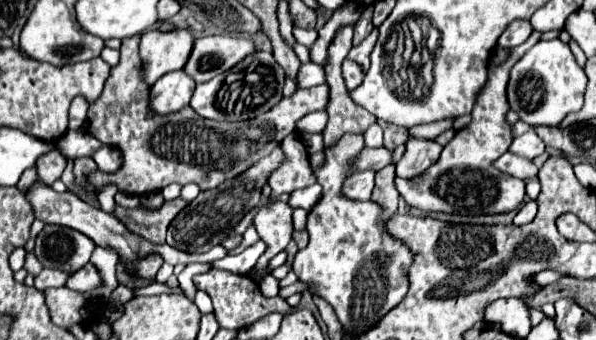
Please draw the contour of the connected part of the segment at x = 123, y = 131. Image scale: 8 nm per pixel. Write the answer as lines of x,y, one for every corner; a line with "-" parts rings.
128,37
122,41
120,47
120,61
116,67
110,69
110,77
104,85
104,91
100,95
100,99
90,105
88,109
88,133
94,135
96,139
100,139
106,145
114,145
122,151
122,167
114,173
102,173
96,171
90,175
90,181
94,183
96,191
100,191
102,185
106,183
116,183
120,191
130,193
130,195
144,195
144,193
154,193
154,191
162,191
166,185
170,183
196,183
202,191
204,189
214,189
220,183
224,183
226,179
232,179
240,173
244,173
248,167
252,167
252,163
256,163
258,159
270,155
286,135
290,135
294,131
294,123
298,119
302,119
308,113
314,111
324,111
330,103
330,89
326,87
326,83
310,87
310,89
296,89
296,93
292,97
284,97
278,105
274,105
270,111
248,119
248,121
238,121
238,123
226,123
226,121
214,121
214,119
202,119
192,107
184,107
182,111
176,111
172,115
152,115
152,111
148,109
148,91
150,87
142,81
142,69
140,69
140,55
138,55
138,41
140,37

